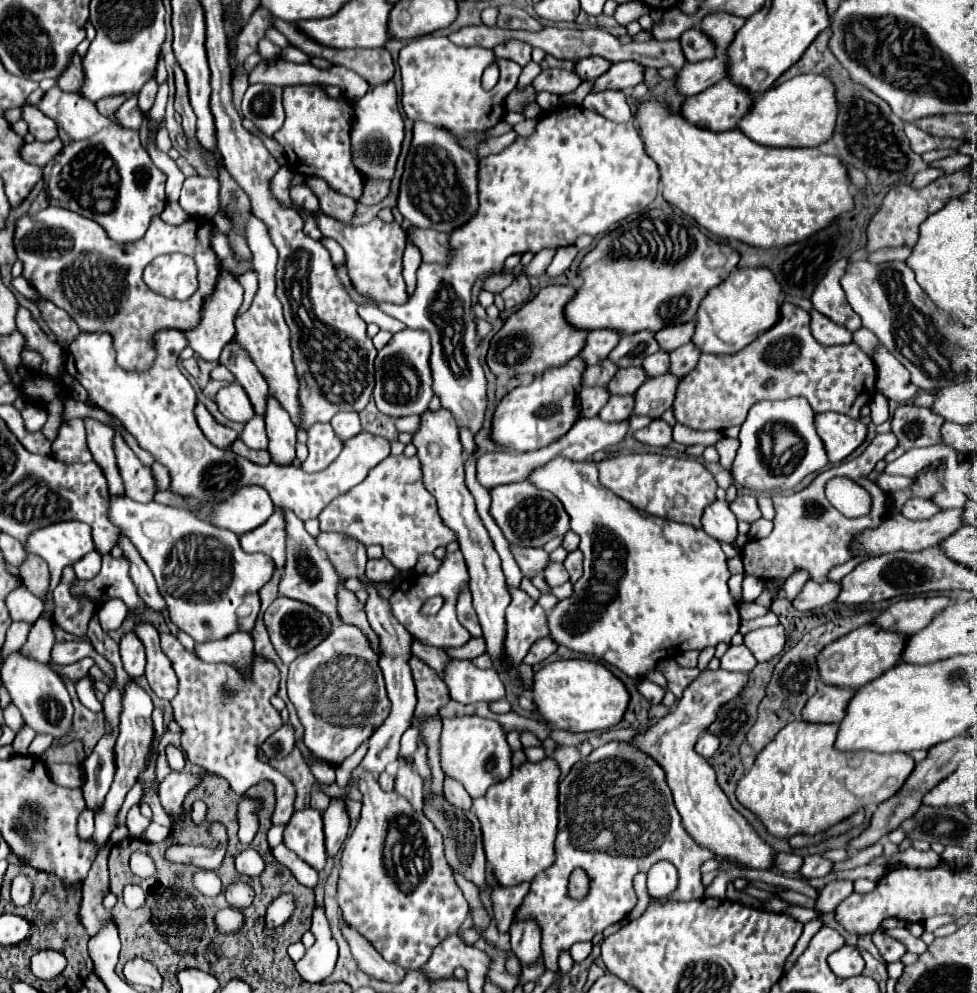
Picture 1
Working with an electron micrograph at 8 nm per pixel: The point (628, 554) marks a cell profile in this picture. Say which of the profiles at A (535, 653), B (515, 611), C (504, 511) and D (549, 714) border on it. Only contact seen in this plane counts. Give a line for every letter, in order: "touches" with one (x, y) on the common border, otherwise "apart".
A: touches (553, 640)
B: touches (548, 624)
C: touches (556, 497)
D: touches (597, 659)

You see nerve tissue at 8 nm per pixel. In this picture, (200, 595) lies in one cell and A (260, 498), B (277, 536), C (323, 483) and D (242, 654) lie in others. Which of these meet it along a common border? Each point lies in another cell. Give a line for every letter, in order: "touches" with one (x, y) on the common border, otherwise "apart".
A: touches (223, 528)
B: touches (256, 552)
C: touches (200, 517)
D: touches (223, 637)

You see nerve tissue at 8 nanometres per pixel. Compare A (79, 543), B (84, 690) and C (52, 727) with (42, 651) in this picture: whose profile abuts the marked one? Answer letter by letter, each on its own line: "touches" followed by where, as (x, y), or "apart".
A: touches (49, 620)
B: apart
C: touches (32, 658)

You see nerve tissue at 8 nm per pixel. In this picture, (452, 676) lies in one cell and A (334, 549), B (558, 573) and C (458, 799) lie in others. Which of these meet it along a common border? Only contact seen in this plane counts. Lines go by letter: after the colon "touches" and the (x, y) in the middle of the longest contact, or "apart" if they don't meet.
A: apart
B: apart
C: apart

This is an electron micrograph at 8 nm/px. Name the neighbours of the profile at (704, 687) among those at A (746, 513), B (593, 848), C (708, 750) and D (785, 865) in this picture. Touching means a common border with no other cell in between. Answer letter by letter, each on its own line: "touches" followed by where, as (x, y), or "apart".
A: apart
B: touches (672, 799)
C: touches (696, 742)
D: touches (774, 861)

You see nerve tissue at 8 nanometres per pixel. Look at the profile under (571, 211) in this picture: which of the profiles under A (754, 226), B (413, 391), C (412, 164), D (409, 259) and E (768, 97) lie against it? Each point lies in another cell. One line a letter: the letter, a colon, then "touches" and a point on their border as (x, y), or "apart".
A: touches (649, 155)
B: touches (429, 355)
C: touches (478, 200)
D: touches (415, 279)
E: apart

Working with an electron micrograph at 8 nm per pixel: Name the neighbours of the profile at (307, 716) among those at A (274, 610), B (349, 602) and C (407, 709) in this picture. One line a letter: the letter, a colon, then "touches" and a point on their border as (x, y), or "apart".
A: touches (314, 646)
B: touches (364, 633)
C: touches (386, 693)

